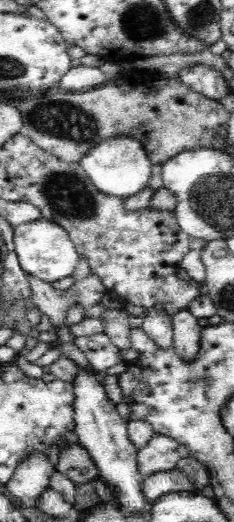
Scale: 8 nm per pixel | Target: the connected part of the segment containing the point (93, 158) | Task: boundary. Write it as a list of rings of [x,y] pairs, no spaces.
[[[130,136],[110,137],[108,140],[100,141],[79,160],[78,164],[82,165],[98,192],[103,196],[118,197],[119,200],[133,197],[145,189],[152,178],[151,170],[154,165],[142,142]]]

